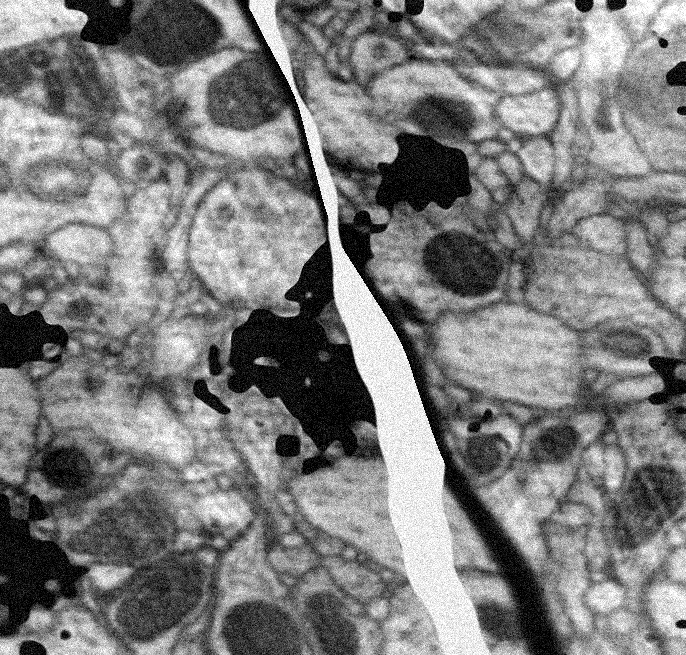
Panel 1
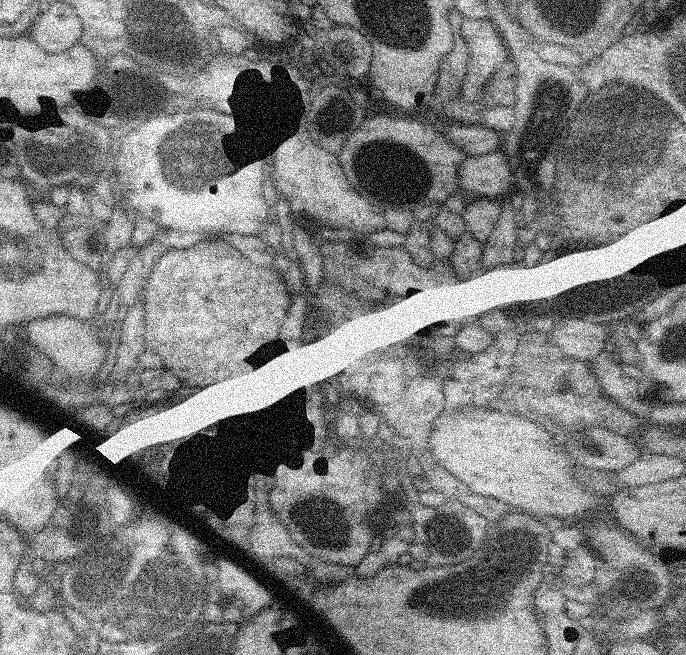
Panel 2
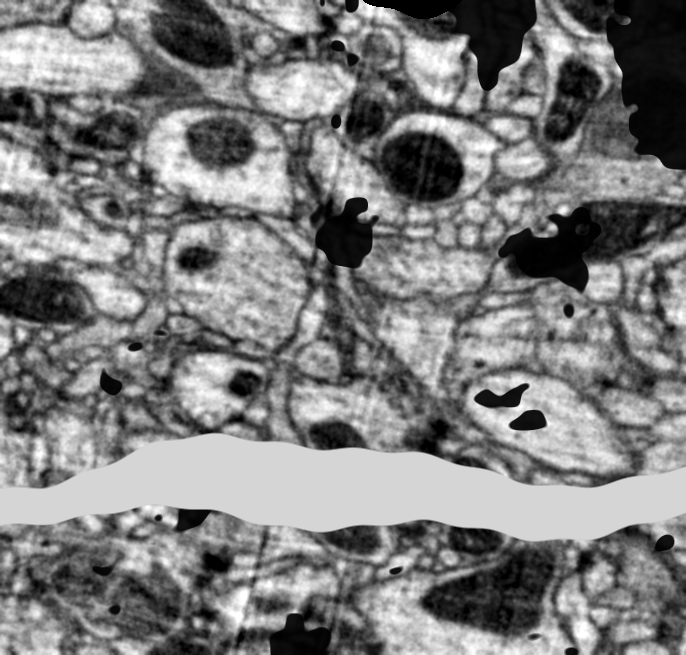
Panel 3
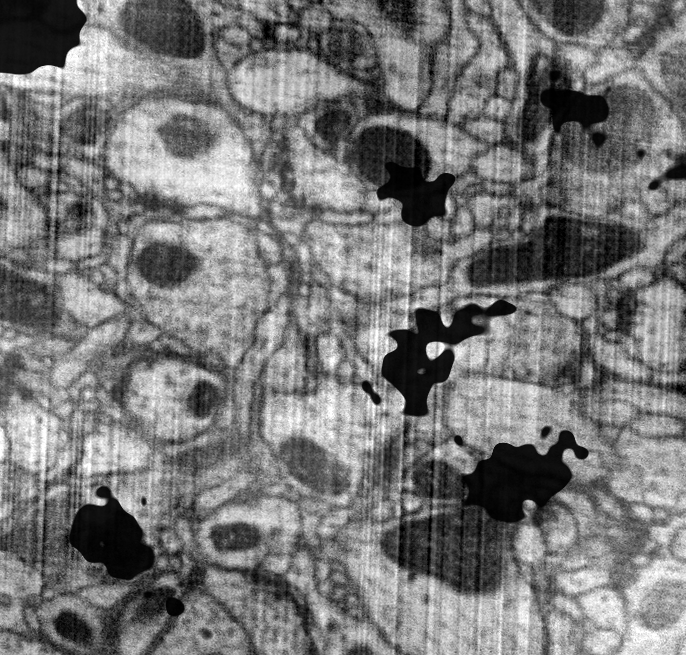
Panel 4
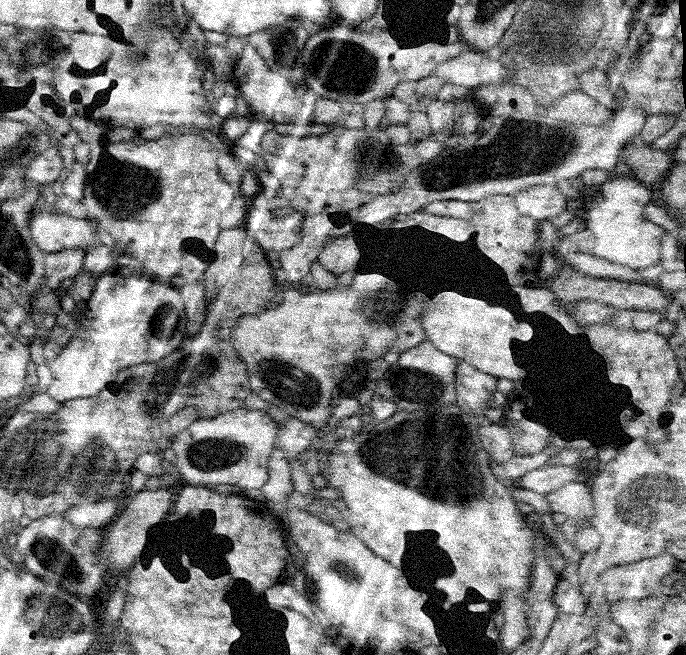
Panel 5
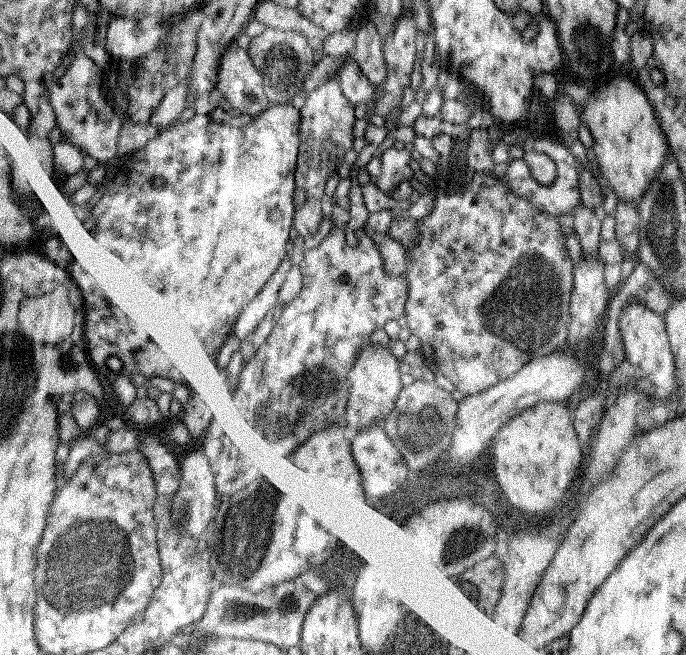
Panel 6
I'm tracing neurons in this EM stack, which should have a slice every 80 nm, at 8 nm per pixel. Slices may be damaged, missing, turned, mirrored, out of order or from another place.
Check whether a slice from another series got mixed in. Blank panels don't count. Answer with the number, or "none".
6

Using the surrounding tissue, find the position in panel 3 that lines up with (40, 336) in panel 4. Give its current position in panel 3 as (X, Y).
(75, 336)

